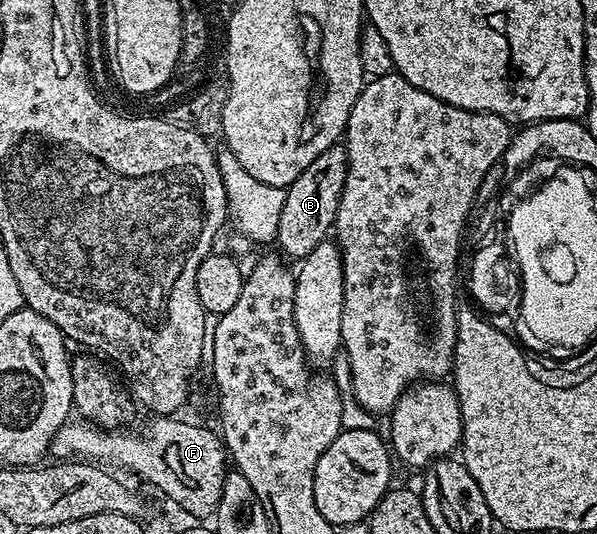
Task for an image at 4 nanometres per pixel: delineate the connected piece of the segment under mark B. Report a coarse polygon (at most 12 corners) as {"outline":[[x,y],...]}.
{"outline":[[332,145],[285,189],[275,245],[306,257],[330,236],[348,163]]}

